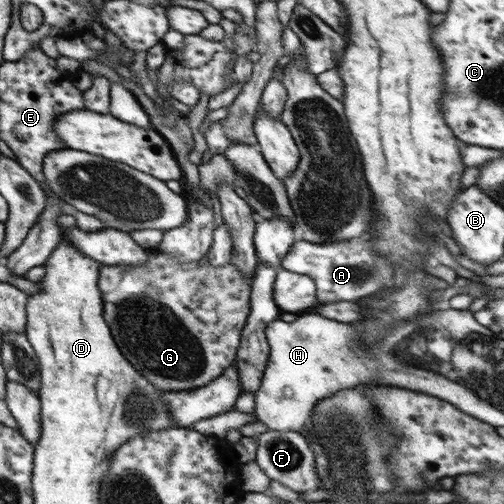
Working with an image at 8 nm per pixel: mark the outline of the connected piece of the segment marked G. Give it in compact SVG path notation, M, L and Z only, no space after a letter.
M154 249L147 251L148 260L140 266L101 265L98 288L104 300L104 318L121 354L132 367L157 390L190 391L206 387L224 374L234 363L241 346L242 334L252 310L252 285L228 263L217 266L181 262Z

